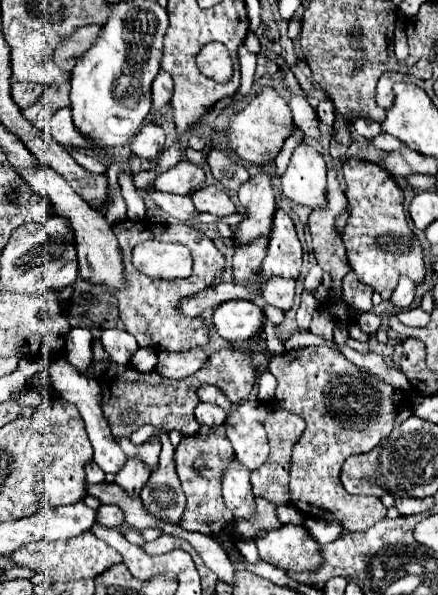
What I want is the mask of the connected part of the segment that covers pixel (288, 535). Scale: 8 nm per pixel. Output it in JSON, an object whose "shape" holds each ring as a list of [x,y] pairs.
{"shape":[[[283,525],[257,539],[255,545],[259,553],[263,553],[263,561],[279,569],[305,571],[321,563],[321,547],[311,539],[303,525]]]}

